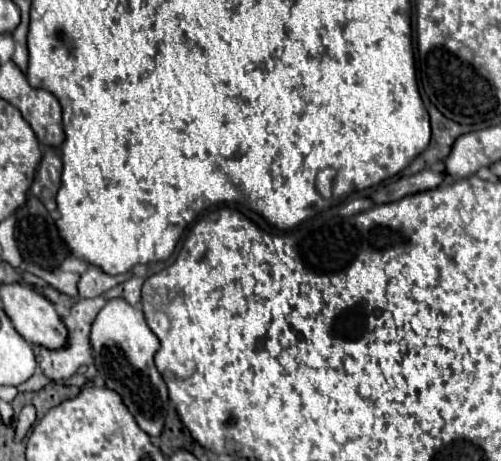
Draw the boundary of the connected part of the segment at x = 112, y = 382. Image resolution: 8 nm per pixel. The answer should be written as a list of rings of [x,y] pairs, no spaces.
[[[124,298],[108,300],[92,322],[90,346],[94,352],[94,366],[106,388],[114,390],[122,398],[124,406],[132,412],[146,434],[160,436],[168,412],[168,390],[154,366],[154,354],[160,342],[148,328],[142,310],[130,306]]]

